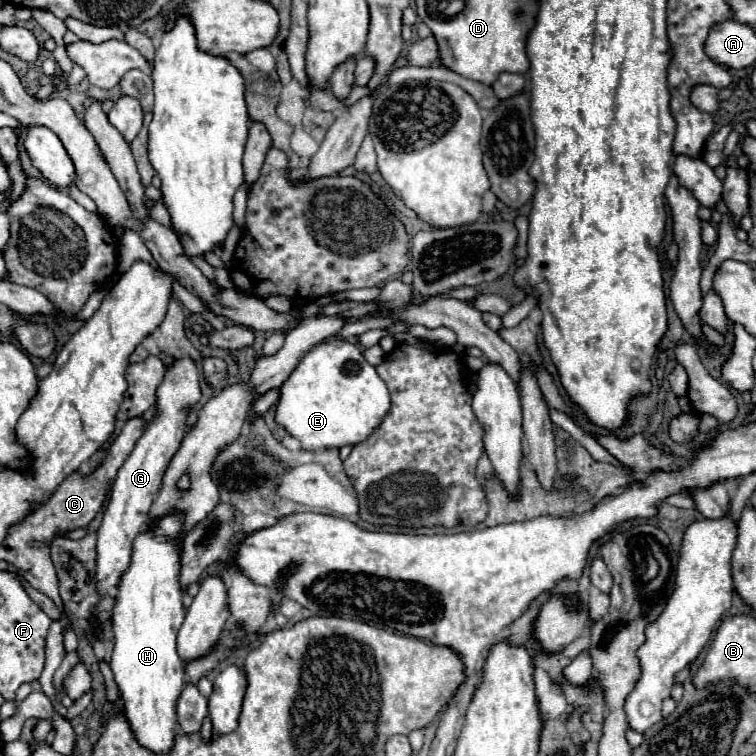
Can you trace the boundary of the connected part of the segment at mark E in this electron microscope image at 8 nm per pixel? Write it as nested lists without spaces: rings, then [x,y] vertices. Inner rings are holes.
[[[331,338],[329,342],[321,342],[321,346],[315,346],[315,348],[301,360],[301,366],[297,366],[297,370],[281,384],[281,398],[279,398],[279,404],[277,404],[277,416],[275,416],[275,420],[277,420],[293,438],[297,438],[305,450],[341,448],[341,446],[347,446],[347,444],[355,446],[355,444],[363,442],[365,438],[369,438],[369,434],[373,434],[373,430],[381,424],[381,420],[383,420],[385,414],[389,412],[389,406],[391,406],[391,402],[389,402],[389,390],[387,390],[385,382],[379,378],[375,366],[371,366],[371,364],[363,358],[363,352],[361,352],[355,344],[351,344],[351,342],[343,340],[343,338]]]

